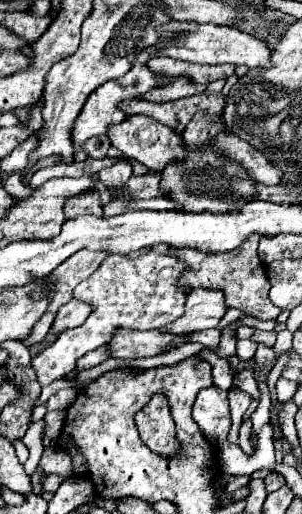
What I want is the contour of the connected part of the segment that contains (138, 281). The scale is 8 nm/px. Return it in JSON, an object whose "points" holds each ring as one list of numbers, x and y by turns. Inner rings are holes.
{"points":[[108,256,90,278,82,280,74,288,74,298,84,300,94,308,90,318,80,328,62,332,52,346,32,358,40,386,48,386,54,380,70,374,78,358,82,358,90,350,104,346,112,338,112,332,118,328,152,330,162,328,182,316,186,292,180,292,178,278,184,268,184,262,176,260,174,256]]}

